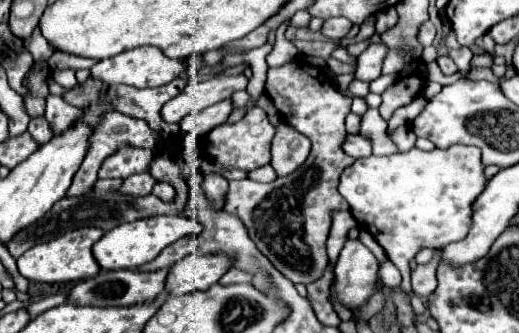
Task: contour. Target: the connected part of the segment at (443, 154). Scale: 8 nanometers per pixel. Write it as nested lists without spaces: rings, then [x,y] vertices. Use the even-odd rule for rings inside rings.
[[[451,145],[433,151],[415,147],[387,157],[363,157],[341,175],[339,193],[349,203],[359,225],[379,241],[389,261],[401,271],[401,289],[411,296],[416,316],[422,315],[426,306],[412,291],[409,263],[421,249],[441,251],[447,243],[455,243],[469,233],[473,217],[471,205],[487,185],[483,169],[481,151],[477,147]]]

